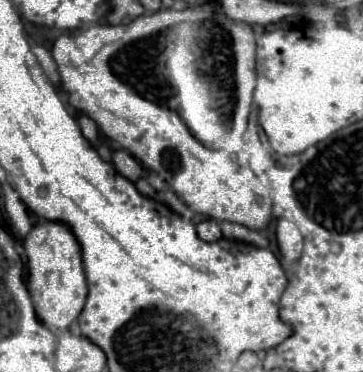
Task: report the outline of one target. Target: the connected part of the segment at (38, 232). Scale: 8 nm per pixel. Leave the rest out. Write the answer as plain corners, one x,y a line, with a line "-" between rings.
38,221
24,237
24,249
28,255
30,271
28,289
38,319
42,319
42,323
46,323
50,329
68,329
68,325
80,315
88,295
78,239
62,221

